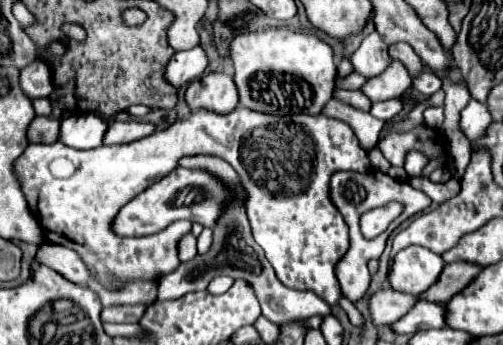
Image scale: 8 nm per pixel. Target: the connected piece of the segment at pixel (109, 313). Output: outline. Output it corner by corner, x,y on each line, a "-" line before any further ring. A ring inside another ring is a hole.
113,306
113,308
103,308
101,320
111,322
111,324
121,324
121,322
139,322
143,316
145,306

